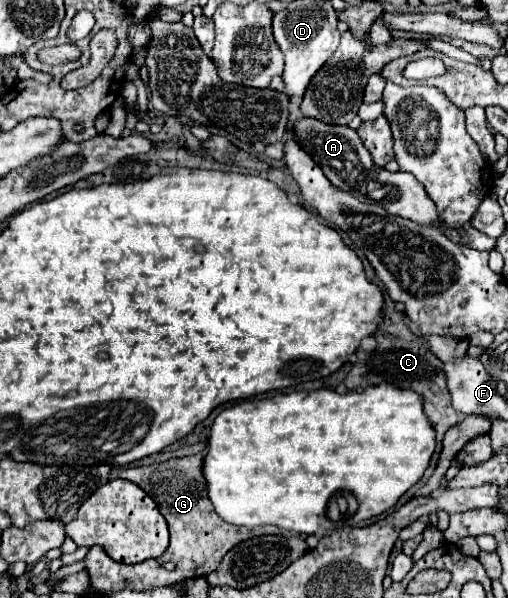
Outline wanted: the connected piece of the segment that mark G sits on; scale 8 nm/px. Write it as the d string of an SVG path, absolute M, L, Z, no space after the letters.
M200 452L194 456L176 458L176 460L168 460L168 462L160 462L160 464L152 464L152 466L122 468L118 472L120 478L136 482L140 488L144 488L146 494L152 496L154 502L158 504L160 514L166 518L168 530L170 530L170 546L158 558L158 562L164 564L164 562L172 560L176 564L176 568L172 572L174 582L210 574L212 570L218 568L224 554L242 540L262 536L262 534L282 534L282 530L276 526L238 528L238 526L224 522L216 514L216 510L208 498L208 488L206 488L204 474L202 474L202 462L204 462L204 454Z

